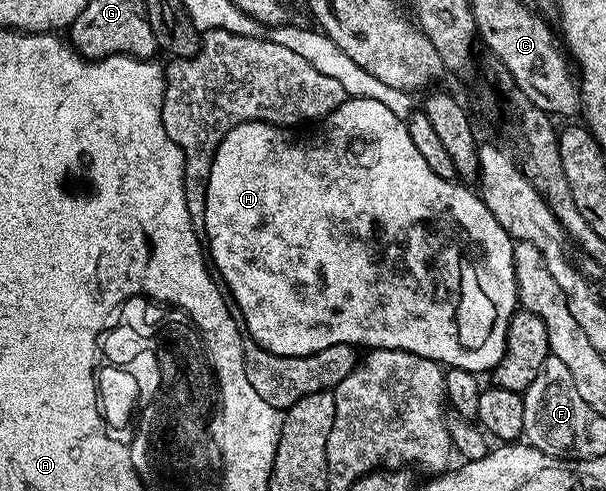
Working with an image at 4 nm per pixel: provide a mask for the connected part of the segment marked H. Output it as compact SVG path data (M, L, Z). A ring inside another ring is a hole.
M347 97L315 128L318 130L314 137L293 137L286 129L289 128L268 121L242 121L224 135L208 175L206 210L200 222L204 230L204 245L221 284L228 290L240 314L249 340L281 357L307 357L337 345L366 345L367 350L408 351L443 366L479 375L494 370L496 363L504 359L508 323L514 310L519 308L514 270L515 240L496 221L496 215L488 211L481 196L457 180L440 179L440 175L424 163L420 151L416 151L412 135L408 135L406 121L392 115L392 111L388 111L388 107L377 99Z

